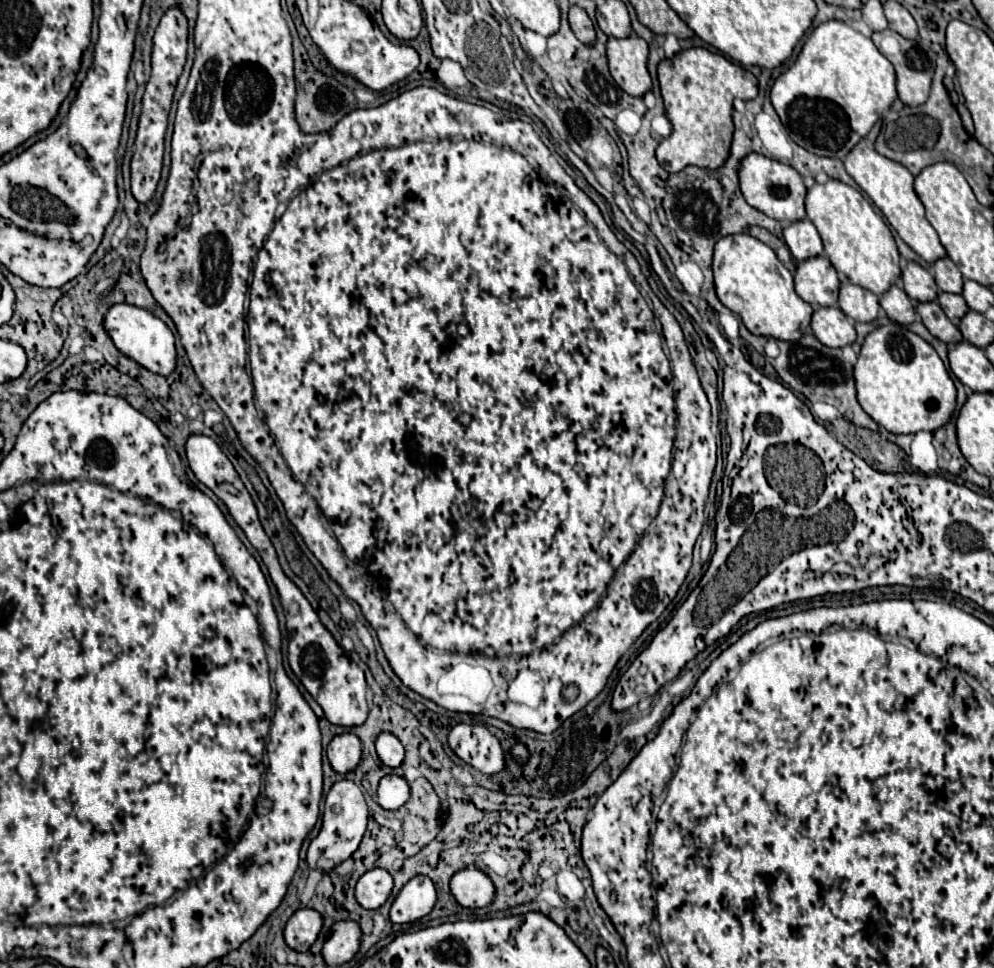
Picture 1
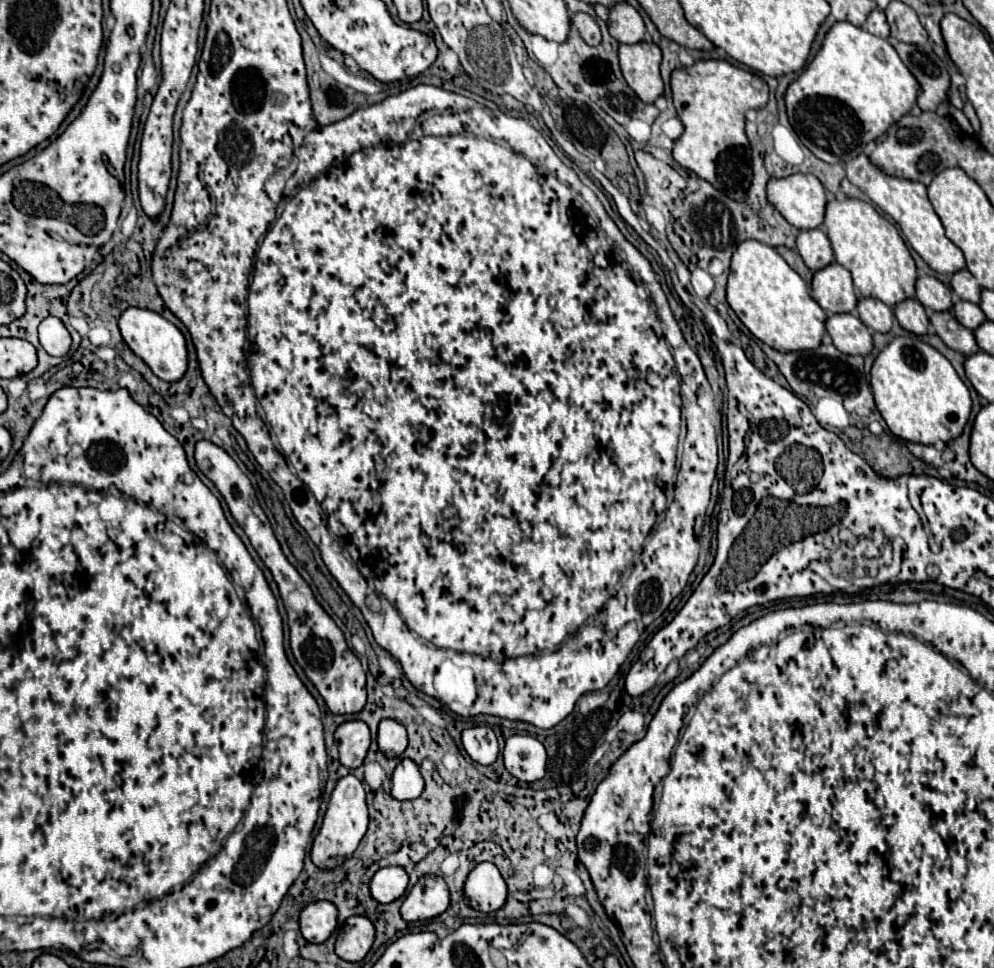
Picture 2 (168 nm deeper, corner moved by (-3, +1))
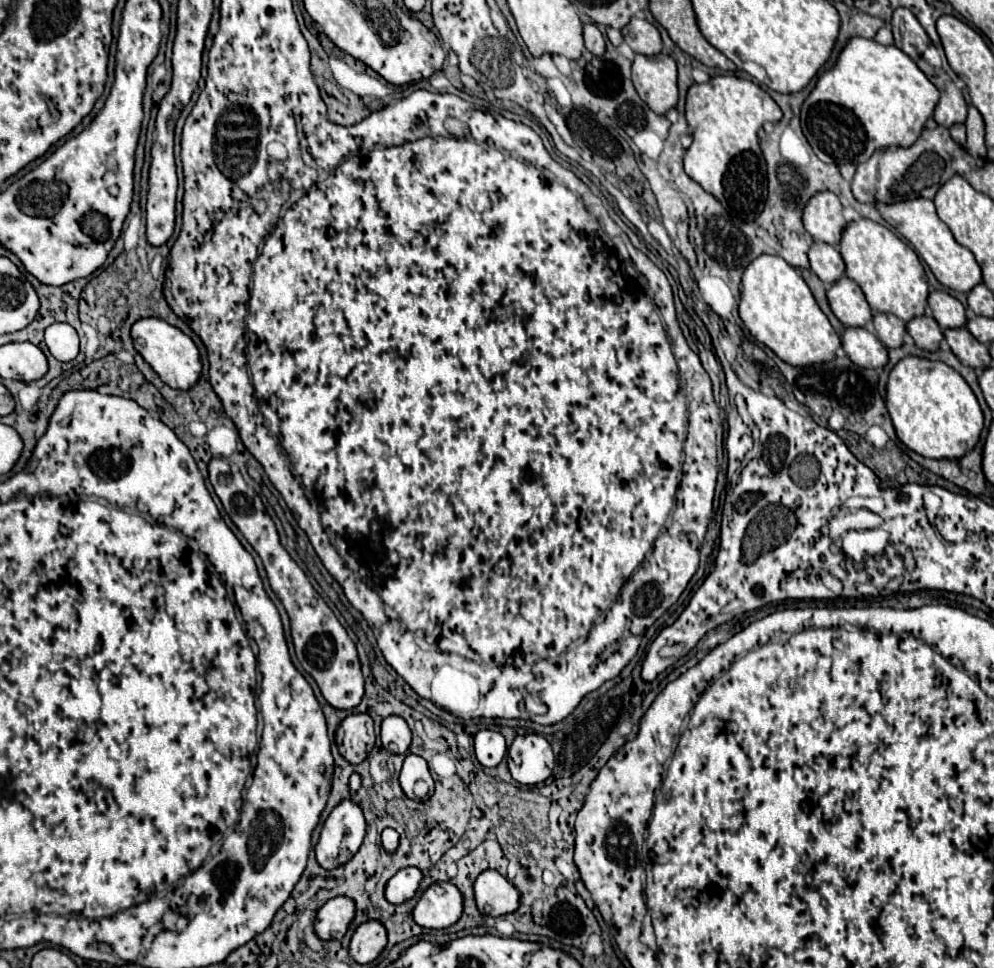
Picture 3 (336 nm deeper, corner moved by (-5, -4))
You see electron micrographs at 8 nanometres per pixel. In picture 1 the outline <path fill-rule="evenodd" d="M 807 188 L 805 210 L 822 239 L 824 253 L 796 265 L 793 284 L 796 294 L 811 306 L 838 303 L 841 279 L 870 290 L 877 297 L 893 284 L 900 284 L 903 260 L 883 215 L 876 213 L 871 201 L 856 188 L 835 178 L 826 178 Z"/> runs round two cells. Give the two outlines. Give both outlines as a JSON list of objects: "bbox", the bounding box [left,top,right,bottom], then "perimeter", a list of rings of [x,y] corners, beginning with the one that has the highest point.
[{"bbox":[805,178,903,297],"perimeter":[[[835,178],[824,180],[826,181],[824,184],[821,184],[822,181],[818,181],[811,188],[807,188],[805,199],[807,218],[814,223],[823,242],[823,255],[828,257],[841,279],[848,279],[852,284],[862,286],[862,288],[870,290],[879,297],[890,289],[890,286],[900,284],[901,281],[903,260],[898,253],[898,247],[896,247],[897,244],[891,234],[889,225],[883,215],[875,212],[871,201],[859,190],[849,186],[849,184],[840,182],[840,180],[835,180]]]},{"bbox":[793,255,840,308],"perimeter":[[[826,255],[797,263],[793,273],[796,294],[814,308],[837,305],[840,281],[838,272]]]}]

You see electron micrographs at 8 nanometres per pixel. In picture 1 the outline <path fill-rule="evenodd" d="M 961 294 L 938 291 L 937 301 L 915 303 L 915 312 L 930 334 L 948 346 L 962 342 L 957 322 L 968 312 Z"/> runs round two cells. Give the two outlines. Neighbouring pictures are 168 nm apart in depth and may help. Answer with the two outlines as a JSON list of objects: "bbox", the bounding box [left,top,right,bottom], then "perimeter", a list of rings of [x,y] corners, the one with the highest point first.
[{"bbox":[937,291,969,325],"perimeter":[[[938,291],[937,301],[945,312],[946,317],[955,325],[957,325],[957,322],[962,319],[962,316],[964,316],[969,309],[961,294],[954,295],[953,293]]]},{"bbox":[915,301,962,346],"perimeter":[[[938,301],[917,302],[915,312],[930,334],[936,336],[938,340],[942,340],[948,346],[962,342],[960,330],[946,317]]]}]

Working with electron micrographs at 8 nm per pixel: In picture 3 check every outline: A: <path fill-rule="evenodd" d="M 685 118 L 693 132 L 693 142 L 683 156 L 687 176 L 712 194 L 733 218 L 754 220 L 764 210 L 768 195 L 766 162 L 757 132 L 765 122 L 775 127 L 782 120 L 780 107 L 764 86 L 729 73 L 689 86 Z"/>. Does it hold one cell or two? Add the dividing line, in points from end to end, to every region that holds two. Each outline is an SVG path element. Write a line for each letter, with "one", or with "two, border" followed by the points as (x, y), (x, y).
A: one

